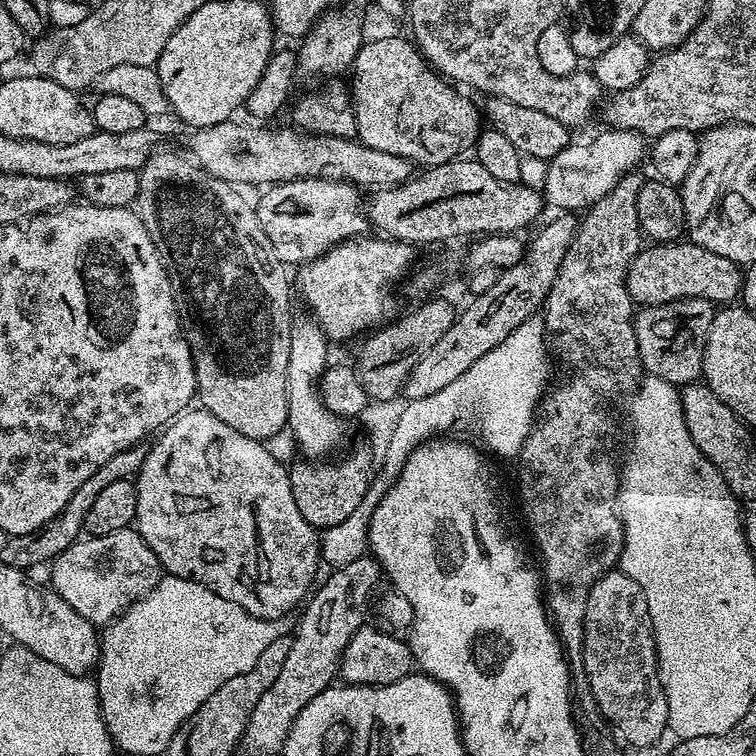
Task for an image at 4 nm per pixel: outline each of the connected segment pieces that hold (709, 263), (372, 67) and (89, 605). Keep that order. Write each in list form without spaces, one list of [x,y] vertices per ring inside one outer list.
[[[652,242],[641,247],[630,262],[626,286],[636,306],[665,304],[682,298],[702,298],[711,300],[713,305],[724,306],[741,295],[742,268],[730,262],[730,258],[722,258],[722,254],[714,254],[691,242]]]
[[[380,36],[377,40],[361,43],[356,61],[353,62],[350,69],[350,77],[352,76],[352,88],[350,87],[350,95],[352,97],[352,107],[356,109],[356,130],[360,143],[370,146],[374,150],[383,150],[385,154],[398,154],[398,158],[406,158],[412,161],[416,166],[431,166],[434,164],[445,164],[448,160],[457,159],[461,154],[475,145],[476,139],[480,136],[482,131],[482,112],[479,107],[476,108],[457,90],[445,77],[441,76],[439,72],[433,70],[432,66],[420,55],[415,43],[411,39],[405,38],[403,40],[400,36]]]
[[[129,526],[114,534],[88,536],[71,544],[61,556],[51,561],[51,591],[57,592],[82,618],[91,624],[107,626],[132,604],[137,604],[154,586],[158,586],[162,569],[154,550]]]

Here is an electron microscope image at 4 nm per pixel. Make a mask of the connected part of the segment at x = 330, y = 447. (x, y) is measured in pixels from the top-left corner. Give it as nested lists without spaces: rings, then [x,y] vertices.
[[[297,323],[292,329],[290,362],[286,366],[286,402],[288,403],[288,427],[303,455],[308,458],[328,458],[339,453],[348,440],[349,421],[335,416],[320,397],[320,375],[324,373],[330,342],[315,323]]]

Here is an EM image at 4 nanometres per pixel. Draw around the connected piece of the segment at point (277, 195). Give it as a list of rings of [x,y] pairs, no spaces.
[[[307,176],[305,180],[286,180],[282,184],[271,185],[265,192],[268,193],[260,201],[255,201],[256,217],[266,238],[270,238],[270,246],[274,246],[278,258],[282,258],[286,266],[299,266],[318,258],[341,240],[350,240],[369,231],[370,225],[362,207],[362,196],[360,200],[361,189],[346,180],[322,180]]]

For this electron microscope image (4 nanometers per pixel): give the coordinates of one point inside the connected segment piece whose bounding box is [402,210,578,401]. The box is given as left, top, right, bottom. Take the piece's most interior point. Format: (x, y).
(519, 294)

